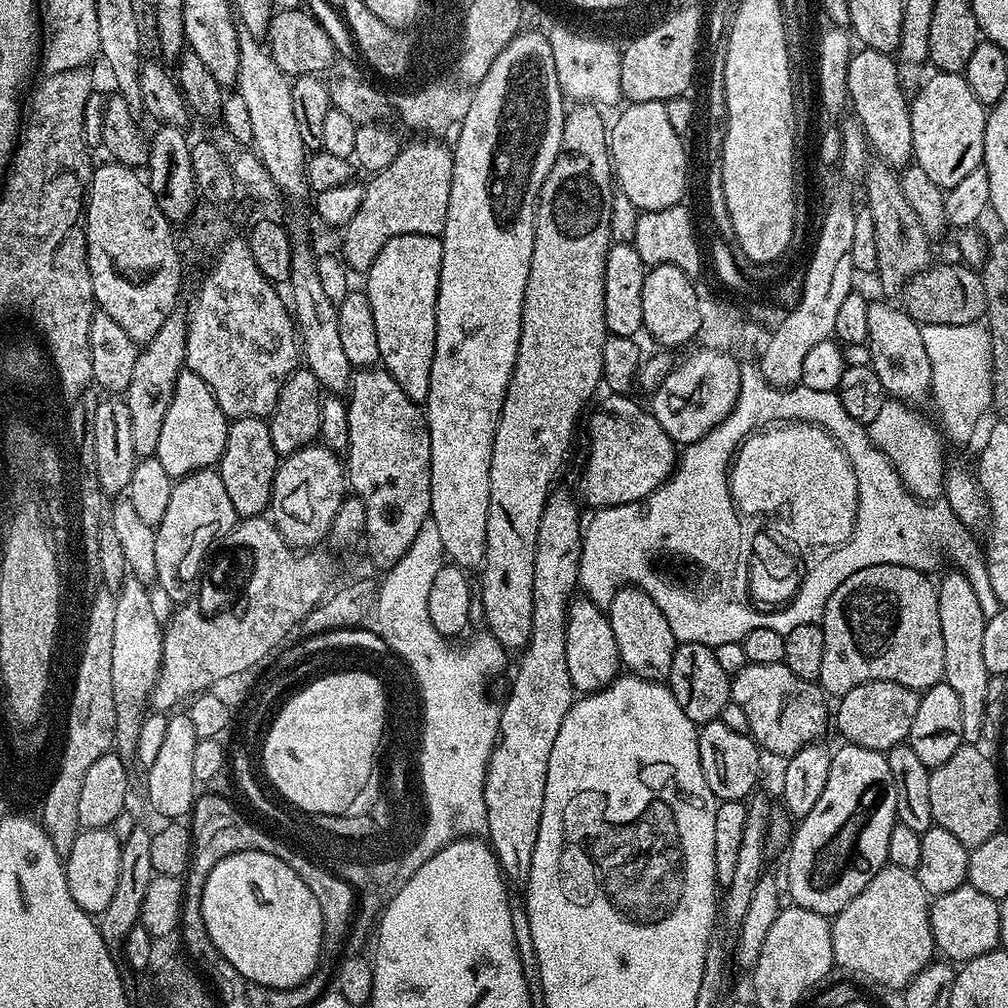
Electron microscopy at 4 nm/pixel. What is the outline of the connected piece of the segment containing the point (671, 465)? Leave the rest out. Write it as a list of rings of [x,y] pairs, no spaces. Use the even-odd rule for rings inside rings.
[[[608,394],[605,397],[600,409],[588,420],[588,457],[580,472],[580,496],[592,510],[645,500],[668,481],[678,463],[677,445],[664,433],[645,405],[643,408],[638,401],[631,400],[633,397],[628,394]]]

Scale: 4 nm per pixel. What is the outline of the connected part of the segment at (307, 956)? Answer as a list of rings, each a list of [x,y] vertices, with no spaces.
[[[239,852],[222,858],[222,862],[218,862],[218,866],[214,866],[214,870],[210,870],[210,878],[206,878],[206,886],[202,890],[202,918],[206,922],[206,930],[210,934],[214,946],[218,946],[218,950],[224,955],[226,962],[230,962],[230,966],[234,966],[234,970],[238,970],[238,974],[242,974],[245,981],[261,984],[267,988],[297,988],[302,981],[309,980],[312,973],[321,967],[320,951],[323,950],[324,943],[326,943],[322,926],[322,910],[318,906],[318,898],[314,898],[314,894],[310,894],[310,886],[306,886],[306,882],[302,882],[302,878],[298,878],[298,874],[284,856],[275,856],[265,852]]]

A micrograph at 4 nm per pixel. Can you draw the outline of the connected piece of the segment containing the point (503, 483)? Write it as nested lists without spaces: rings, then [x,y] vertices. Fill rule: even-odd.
[[[573,107],[564,117],[564,147],[559,158],[554,162],[546,182],[542,182],[540,200],[536,204],[536,229],[534,230],[534,254],[530,258],[530,278],[526,286],[526,298],[522,310],[522,330],[518,344],[518,358],[512,371],[512,377],[508,383],[508,393],[504,399],[504,405],[500,411],[500,421],[494,434],[494,450],[490,462],[490,506],[486,518],[486,554],[484,564],[486,567],[479,573],[480,588],[478,600],[484,603],[484,620],[488,623],[487,631],[505,650],[512,648],[527,649],[530,630],[532,629],[532,615],[534,614],[534,558],[536,557],[536,543],[538,542],[538,526],[542,522],[544,505],[550,499],[548,491],[568,456],[568,443],[572,440],[572,431],[576,428],[576,419],[584,408],[584,403],[596,392],[596,387],[601,387],[604,367],[602,366],[602,346],[609,338],[609,330],[606,326],[606,254],[612,247],[612,194],[614,191],[614,173],[612,171],[612,158],[610,152],[610,132],[604,128],[604,120],[595,112],[595,107]]]

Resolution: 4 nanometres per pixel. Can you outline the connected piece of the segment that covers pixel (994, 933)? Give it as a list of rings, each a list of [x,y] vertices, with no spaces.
[[[967,882],[958,886],[958,890],[950,890],[950,894],[935,897],[930,904],[930,926],[939,955],[952,962],[963,962],[997,951],[1000,942],[999,909],[997,900],[986,898],[986,894],[974,890],[974,886]]]

